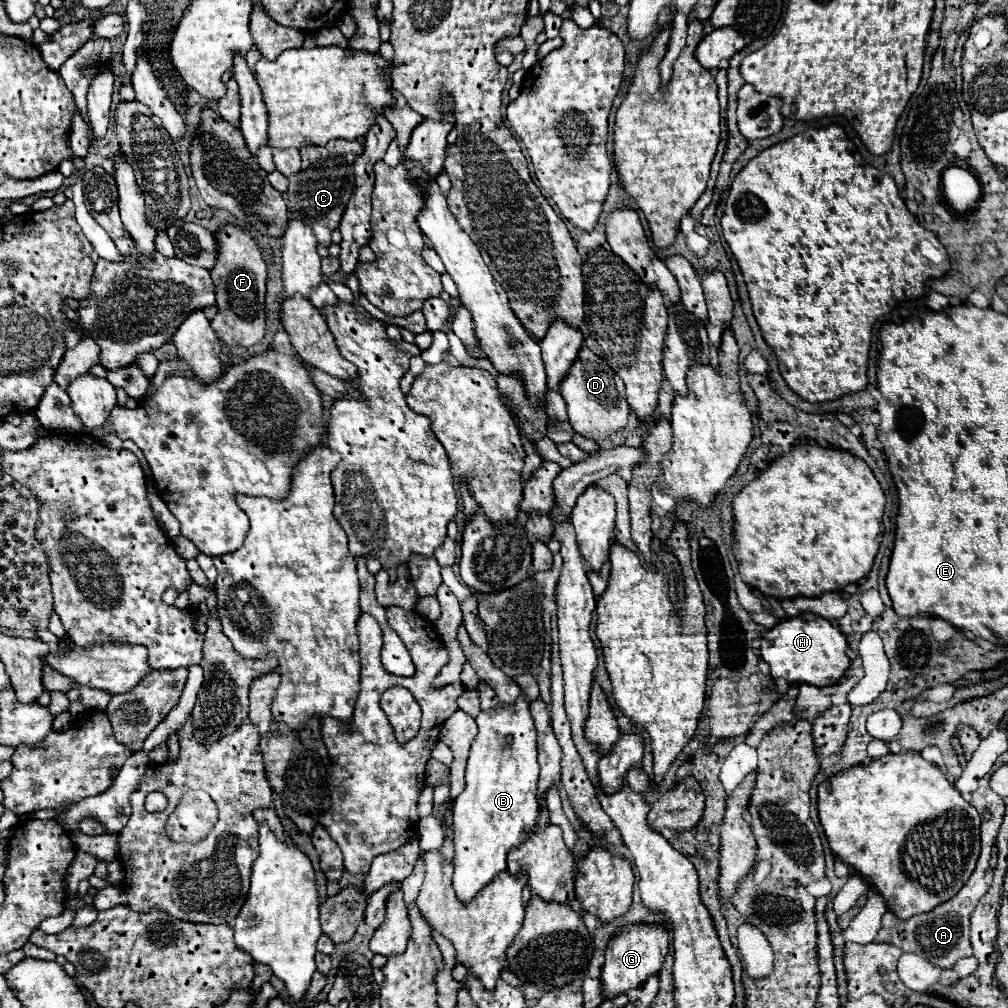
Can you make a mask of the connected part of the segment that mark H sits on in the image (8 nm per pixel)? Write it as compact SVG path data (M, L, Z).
M802 613L792 619L782 619L772 629L764 629L760 655L770 665L772 679L786 679L790 683L808 683L816 687L826 687L836 685L850 667L846 647L848 647L846 637L836 625L832 625L820 615Z

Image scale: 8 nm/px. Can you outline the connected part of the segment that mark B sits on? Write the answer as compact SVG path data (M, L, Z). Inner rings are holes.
M520 695L514 705L500 705L476 717L478 735L472 741L466 789L454 801L454 875L452 887L462 903L470 903L498 873L506 871L510 849L528 839L538 819L538 761L536 729L528 711L528 699ZM512 737L512 745L506 739Z

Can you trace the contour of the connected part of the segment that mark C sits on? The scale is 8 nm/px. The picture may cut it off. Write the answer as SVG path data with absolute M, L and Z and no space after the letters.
M330 141L324 147L304 145L300 147L302 169L288 177L288 191L284 193L290 219L298 219L312 227L320 245L328 247L330 233L338 227L340 215L352 195L352 163L356 155L362 153L362 145L358 141Z

